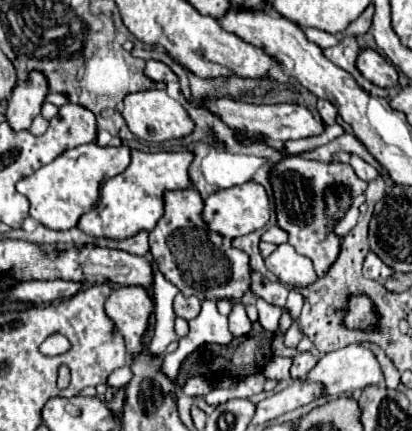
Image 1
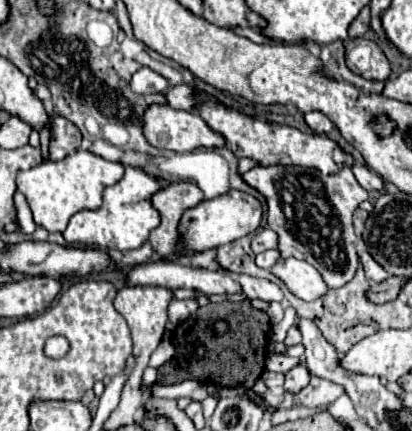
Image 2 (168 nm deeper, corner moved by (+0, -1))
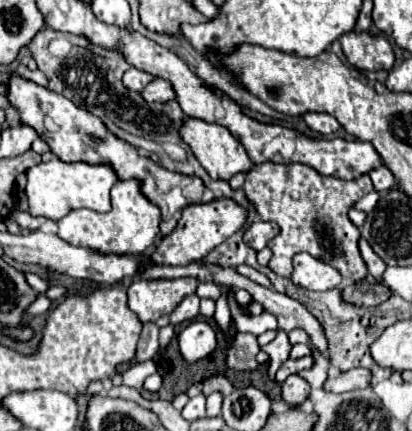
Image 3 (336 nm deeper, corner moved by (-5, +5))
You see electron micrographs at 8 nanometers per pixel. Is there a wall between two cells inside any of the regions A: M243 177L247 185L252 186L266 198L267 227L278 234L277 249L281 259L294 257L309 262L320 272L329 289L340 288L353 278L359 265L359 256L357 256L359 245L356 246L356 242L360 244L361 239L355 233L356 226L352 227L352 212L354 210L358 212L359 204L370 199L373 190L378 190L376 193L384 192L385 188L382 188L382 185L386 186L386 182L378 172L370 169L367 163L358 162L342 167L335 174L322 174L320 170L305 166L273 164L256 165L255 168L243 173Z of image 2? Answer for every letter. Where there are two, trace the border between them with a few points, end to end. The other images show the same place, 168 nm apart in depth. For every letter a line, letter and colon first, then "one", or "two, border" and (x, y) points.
A: two, border (350, 166), (355, 179), (371, 192)

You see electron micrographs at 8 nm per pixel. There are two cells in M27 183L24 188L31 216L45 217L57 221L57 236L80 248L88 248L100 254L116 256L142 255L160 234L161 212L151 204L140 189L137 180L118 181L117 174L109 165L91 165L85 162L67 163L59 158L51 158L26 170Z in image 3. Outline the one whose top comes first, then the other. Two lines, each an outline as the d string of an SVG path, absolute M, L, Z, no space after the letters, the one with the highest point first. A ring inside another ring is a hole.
M51 158L26 170L27 183L24 188L31 216L45 217L54 221L62 220L72 210L86 208L98 213L109 212L112 208L110 191L118 182L117 174L109 165L91 165L85 162L67 163Z
M137 180L118 181L110 191L112 208L109 212L98 213L86 208L72 210L57 221L57 236L80 248L88 248L100 254L116 256L142 255L160 234L161 212L151 204L140 189Z

